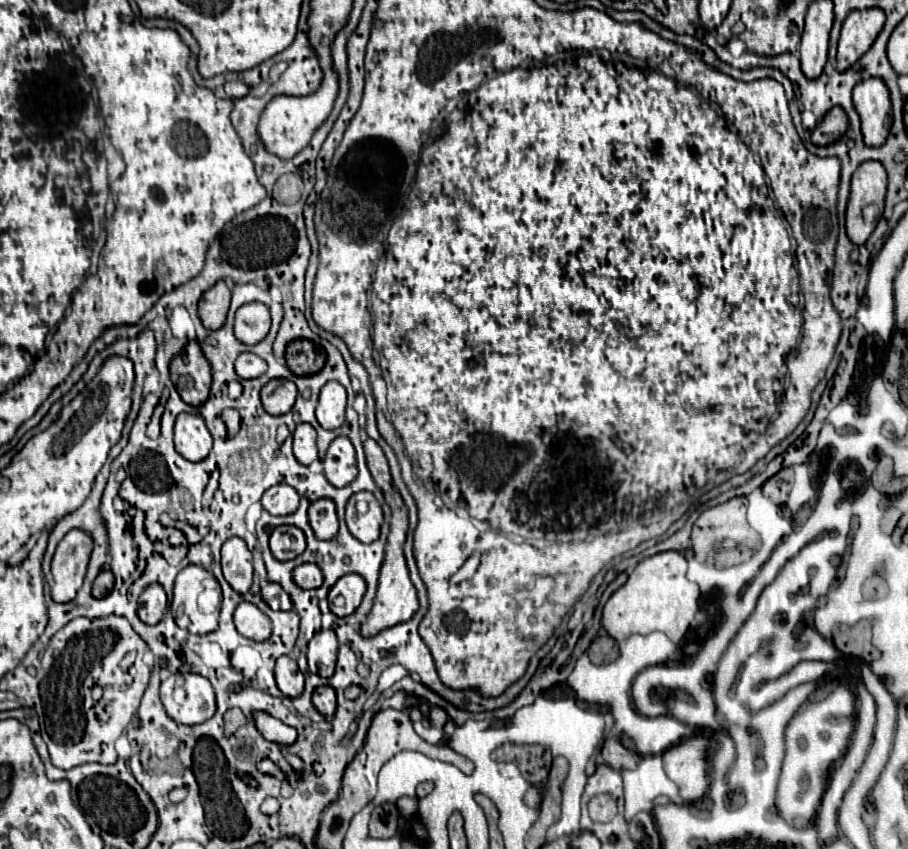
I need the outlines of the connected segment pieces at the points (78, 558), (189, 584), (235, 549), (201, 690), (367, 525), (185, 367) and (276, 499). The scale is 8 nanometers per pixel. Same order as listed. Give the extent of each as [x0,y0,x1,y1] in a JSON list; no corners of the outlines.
[[51,529,93,603],[171,565,221,633],[221,537,253,593],[161,673,215,725],[347,493,383,543],[171,339,211,405],[261,483,299,515]]

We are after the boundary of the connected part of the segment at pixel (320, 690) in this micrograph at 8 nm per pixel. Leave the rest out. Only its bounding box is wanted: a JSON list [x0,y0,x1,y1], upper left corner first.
[313,687,337,717]

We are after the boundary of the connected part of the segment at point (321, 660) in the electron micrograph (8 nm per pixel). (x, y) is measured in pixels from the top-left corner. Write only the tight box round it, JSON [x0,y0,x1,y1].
[307,631,339,677]

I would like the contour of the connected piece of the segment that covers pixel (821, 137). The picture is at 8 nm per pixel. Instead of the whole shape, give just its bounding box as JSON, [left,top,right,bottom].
[811,107,849,147]

